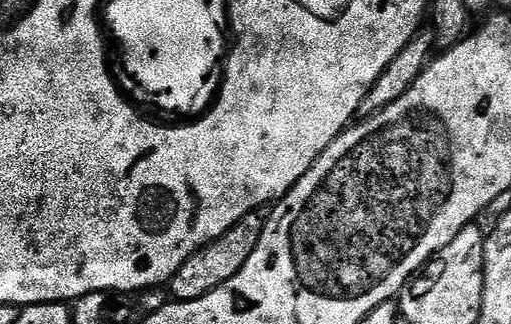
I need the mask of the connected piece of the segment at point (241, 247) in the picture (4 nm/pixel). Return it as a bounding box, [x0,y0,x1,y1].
[167,210,266,303]

